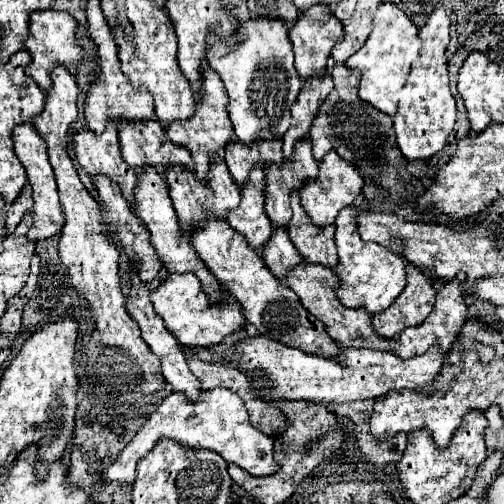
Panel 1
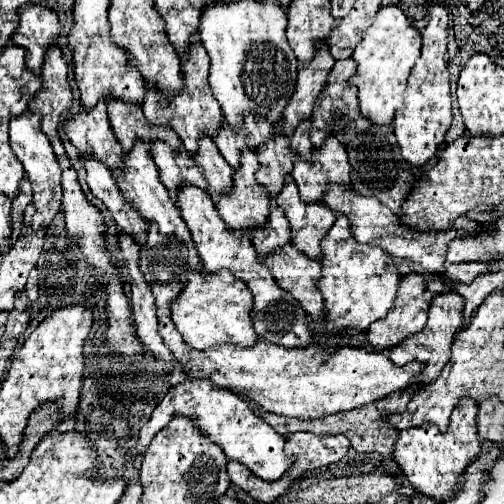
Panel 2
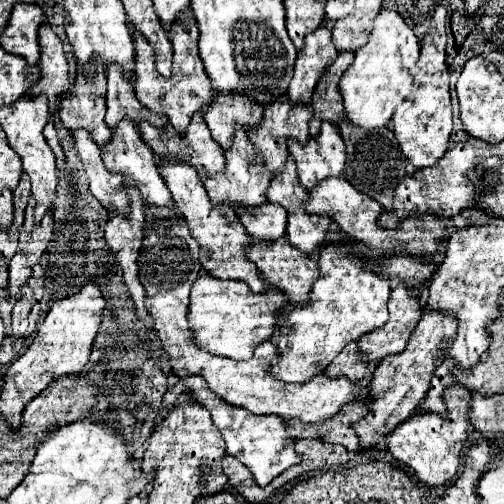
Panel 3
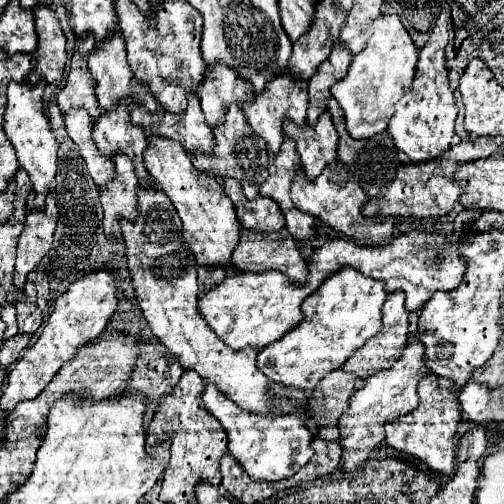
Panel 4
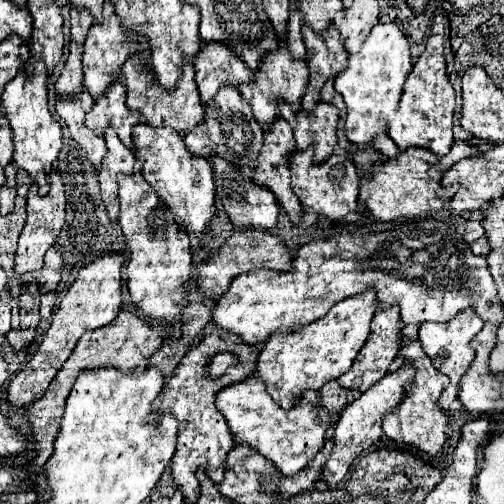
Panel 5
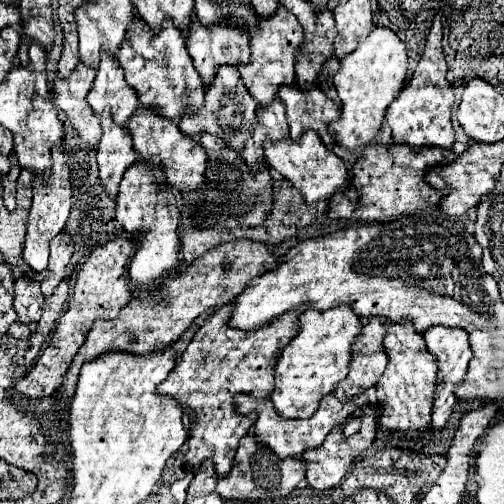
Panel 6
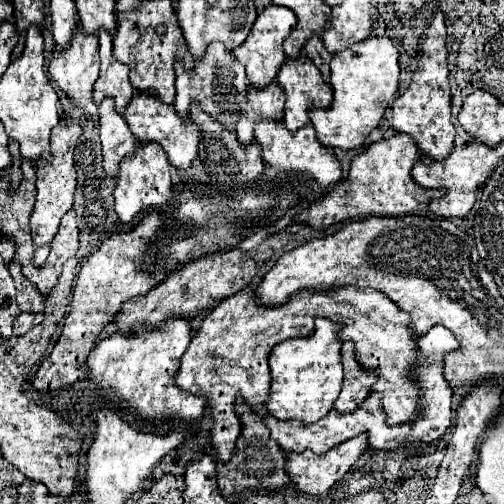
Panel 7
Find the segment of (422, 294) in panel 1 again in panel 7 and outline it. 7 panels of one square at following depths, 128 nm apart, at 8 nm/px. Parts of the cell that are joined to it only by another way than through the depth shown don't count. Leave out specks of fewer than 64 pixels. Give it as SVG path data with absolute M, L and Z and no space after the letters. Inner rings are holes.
M346 340L342 344L342 364L344 364L344 382L334 408L354 410L370 394L372 384L376 382L376 374L368 372L362 364L358 364L352 340Z

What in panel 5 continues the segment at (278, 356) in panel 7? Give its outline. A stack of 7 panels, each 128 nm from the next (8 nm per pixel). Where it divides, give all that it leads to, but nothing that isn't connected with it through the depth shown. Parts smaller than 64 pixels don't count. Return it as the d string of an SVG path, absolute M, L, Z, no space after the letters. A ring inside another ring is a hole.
M368 288L362 294L344 298L332 306L326 316L300 328L300 332L282 332L280 336L270 336L258 354L256 364L256 374L266 382L268 394L282 408L292 408L304 390L320 390L328 380L348 372L352 360L368 340L370 322L376 308L378 300L374 288Z

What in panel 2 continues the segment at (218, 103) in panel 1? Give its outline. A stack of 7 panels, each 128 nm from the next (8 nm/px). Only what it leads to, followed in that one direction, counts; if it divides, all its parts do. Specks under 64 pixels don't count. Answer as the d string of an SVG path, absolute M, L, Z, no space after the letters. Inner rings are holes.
M194 38L192 42L192 48L182 64L182 74L184 74L184 92L178 94L170 106L160 106L158 104L158 94L152 86L148 86L148 92L146 92L146 98L142 102L142 112L146 116L148 122L156 124L156 126L168 126L170 130L174 130L184 148L188 150L190 156L196 156L198 152L198 142L202 136L214 136L214 132L220 132L220 126L224 122L224 116L222 116L222 110L220 110L220 104L216 102L216 98L212 96L212 90L210 90L210 84L208 84L208 68L210 68L210 60L208 60L208 54L204 50L204 46L200 44L198 38Z

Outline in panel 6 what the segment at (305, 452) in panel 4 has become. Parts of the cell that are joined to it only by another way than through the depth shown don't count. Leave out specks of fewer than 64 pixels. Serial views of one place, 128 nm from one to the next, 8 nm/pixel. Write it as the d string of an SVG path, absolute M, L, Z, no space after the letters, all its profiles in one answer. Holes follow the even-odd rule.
M365 393L354 396L354 398L348 398L348 400L338 400L334 394L328 394L320 400L320 406L318 406L318 412L314 412L314 416L306 418L306 420L288 420L288 418L282 418L278 412L274 412L274 404L270 398L256 398L256 396L248 396L248 394L234 394L234 406L236 410L246 416L250 412L256 412L256 420L252 424L252 434L258 442L264 442L280 460L284 458L296 458L300 454L304 454L304 450L310 450L310 448L318 448L324 438L328 436L328 432L332 430L334 422L340 424L344 422L346 418L350 418L350 414L368 404L368 397Z

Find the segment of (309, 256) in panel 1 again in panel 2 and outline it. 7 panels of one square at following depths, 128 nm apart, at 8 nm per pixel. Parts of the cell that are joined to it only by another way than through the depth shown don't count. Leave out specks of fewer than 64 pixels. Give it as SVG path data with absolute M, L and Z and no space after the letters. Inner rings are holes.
M288 176L284 190L276 198L276 204L284 210L290 222L294 246L312 260L322 260L320 242L336 222L336 214L324 204L302 202L292 176Z

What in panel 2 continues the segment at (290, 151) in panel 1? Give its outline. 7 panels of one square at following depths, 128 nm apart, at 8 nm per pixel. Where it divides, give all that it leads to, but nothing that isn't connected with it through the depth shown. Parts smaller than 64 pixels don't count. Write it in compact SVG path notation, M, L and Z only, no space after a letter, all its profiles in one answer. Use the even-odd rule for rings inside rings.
M320 46L316 50L314 60L298 70L298 84L296 90L288 102L288 106L284 108L284 118L282 118L282 132L284 136L290 140L296 126L304 120L310 120L312 110L316 106L316 98L320 96L320 92L324 90L326 82L328 82L328 72L334 66L334 58L328 52L328 46Z

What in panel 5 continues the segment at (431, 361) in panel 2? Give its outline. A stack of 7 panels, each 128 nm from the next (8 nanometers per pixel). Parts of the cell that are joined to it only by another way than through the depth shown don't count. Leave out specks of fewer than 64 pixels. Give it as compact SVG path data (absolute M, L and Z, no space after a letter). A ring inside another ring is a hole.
M404 362L404 366L400 366L398 370L386 374L382 380L378 380L372 388L368 388L366 392L362 392L354 402L350 402L350 404L342 410L342 414L340 414L340 418L338 418L338 422L336 422L334 450L332 450L328 462L324 464L324 470L322 470L322 476L324 476L324 480L326 480L330 486L340 484L340 482L348 476L348 472L350 472L354 460L356 460L364 450L368 450L374 442L380 440L380 436L382 436L382 426L380 426L382 418L384 418L388 412L392 412L394 408L398 408L398 404L402 404L402 400L404 400L404 396L406 396L406 386L412 384L412 376L414 376L412 364Z

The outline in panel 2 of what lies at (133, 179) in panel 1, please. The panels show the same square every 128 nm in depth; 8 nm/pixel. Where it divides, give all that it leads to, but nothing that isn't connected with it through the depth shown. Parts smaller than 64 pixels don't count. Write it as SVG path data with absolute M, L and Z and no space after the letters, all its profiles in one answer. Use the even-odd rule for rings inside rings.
M100 100L90 112L80 110L74 114L64 124L64 130L82 158L96 156L96 160L106 164L112 172L120 172L124 166L124 150L112 132L104 100Z

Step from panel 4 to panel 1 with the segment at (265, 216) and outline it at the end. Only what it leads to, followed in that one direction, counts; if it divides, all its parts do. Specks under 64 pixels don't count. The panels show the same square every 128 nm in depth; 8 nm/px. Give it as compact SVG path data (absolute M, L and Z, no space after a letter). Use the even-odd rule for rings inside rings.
M274 228L270 242L262 250L262 258L268 264L270 272L280 280L284 280L284 274L302 262L302 256L290 242L286 228Z

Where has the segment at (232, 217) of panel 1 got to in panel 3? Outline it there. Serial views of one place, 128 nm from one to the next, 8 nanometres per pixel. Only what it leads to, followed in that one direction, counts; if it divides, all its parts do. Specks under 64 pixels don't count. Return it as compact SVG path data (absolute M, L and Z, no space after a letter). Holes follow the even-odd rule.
M236 128L234 132L234 142L230 150L224 152L226 156L226 170L220 174L204 176L204 188L208 190L208 196L214 204L228 204L236 208L254 208L262 206L266 202L266 190L270 186L272 174L264 170L264 160L256 154L254 146L248 140L248 134L244 128Z

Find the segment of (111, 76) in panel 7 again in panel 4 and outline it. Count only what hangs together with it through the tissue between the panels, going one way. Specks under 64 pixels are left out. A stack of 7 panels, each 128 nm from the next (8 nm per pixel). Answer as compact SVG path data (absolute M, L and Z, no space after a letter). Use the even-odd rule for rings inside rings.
M122 100L114 112L102 112L100 120L94 124L92 138L98 146L98 150L112 158L116 152L126 154L130 160L138 160L134 166L134 172L142 186L152 186L152 178L148 176L148 170L140 160L144 160L144 150L148 148L146 134L140 126L132 126L130 112L126 108L126 102Z

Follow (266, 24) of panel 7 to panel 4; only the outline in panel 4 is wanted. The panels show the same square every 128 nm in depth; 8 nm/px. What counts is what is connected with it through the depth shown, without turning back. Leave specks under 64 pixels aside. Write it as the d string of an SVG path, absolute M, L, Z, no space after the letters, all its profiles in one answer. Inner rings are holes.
M290 72L274 78L262 94L256 96L254 102L246 102L242 106L244 116L250 124L250 128L266 140L268 152L274 156L276 152L280 152L280 144L284 142L284 130L282 124L286 118L290 118L296 126L304 126L306 124L306 110L308 110L308 84L304 80L294 80L290 76Z

